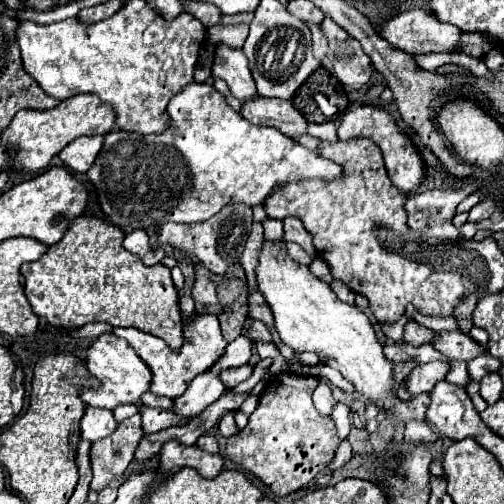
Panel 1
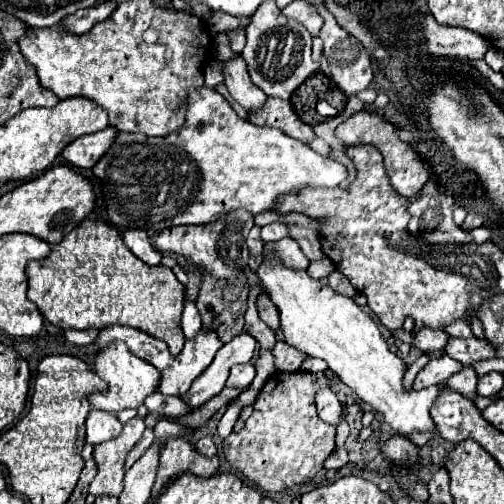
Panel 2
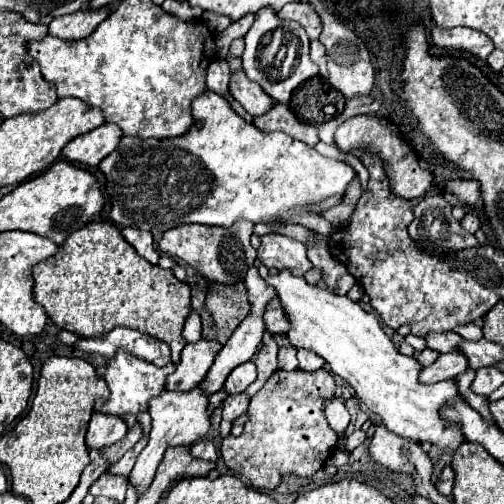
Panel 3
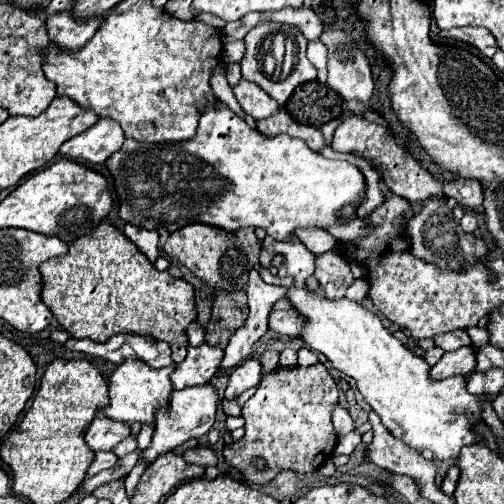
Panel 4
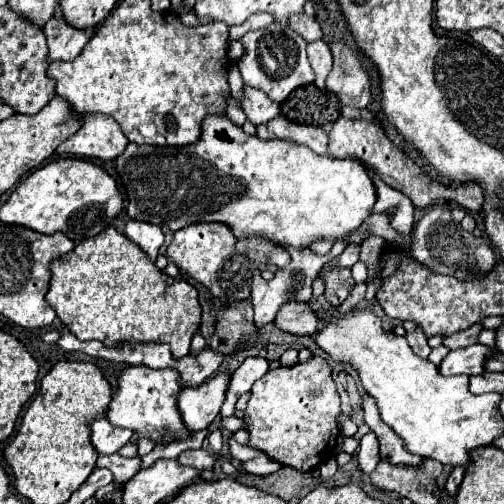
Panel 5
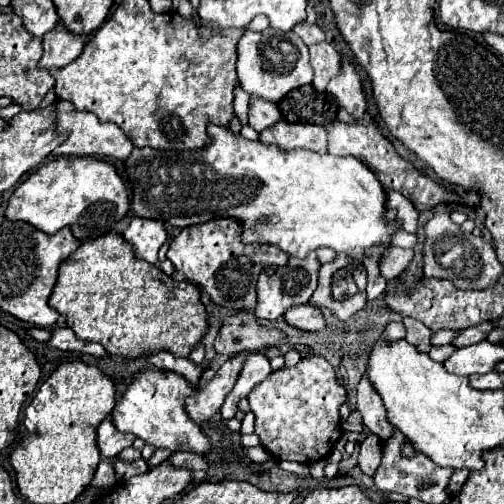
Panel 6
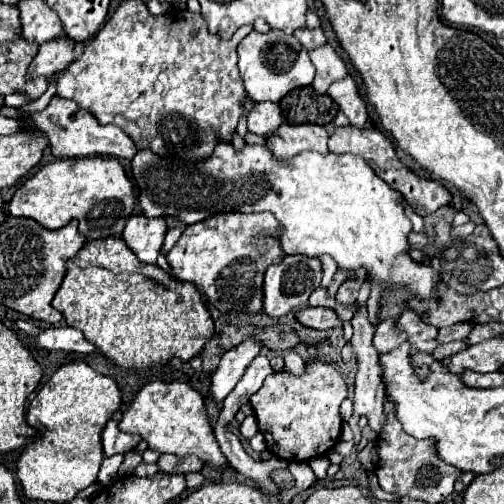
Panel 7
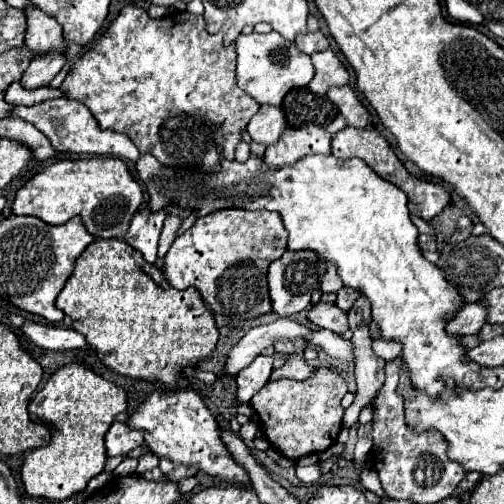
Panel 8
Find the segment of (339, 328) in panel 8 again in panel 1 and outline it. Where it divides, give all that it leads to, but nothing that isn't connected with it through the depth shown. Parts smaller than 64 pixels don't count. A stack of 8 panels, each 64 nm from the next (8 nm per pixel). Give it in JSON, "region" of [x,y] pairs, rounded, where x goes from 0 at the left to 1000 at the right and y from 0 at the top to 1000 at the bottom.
{"region":[[[500,579],[492,587],[492,611],[496,611],[500,631],[520,635],[536,655],[544,651],[544,623],[540,623],[536,607],[528,603],[528,595],[524,595],[524,587],[516,579]]]}

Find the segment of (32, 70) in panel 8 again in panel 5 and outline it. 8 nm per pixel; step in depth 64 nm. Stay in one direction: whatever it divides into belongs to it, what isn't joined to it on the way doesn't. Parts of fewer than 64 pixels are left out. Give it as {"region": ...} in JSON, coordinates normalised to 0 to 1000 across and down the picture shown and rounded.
{"region":[[[107,32],[103,48],[87,56],[87,67],[95,79],[95,123],[103,119],[135,123],[151,115],[163,103],[167,87],[179,79],[179,71],[167,60],[151,60],[135,52],[123,32]]]}

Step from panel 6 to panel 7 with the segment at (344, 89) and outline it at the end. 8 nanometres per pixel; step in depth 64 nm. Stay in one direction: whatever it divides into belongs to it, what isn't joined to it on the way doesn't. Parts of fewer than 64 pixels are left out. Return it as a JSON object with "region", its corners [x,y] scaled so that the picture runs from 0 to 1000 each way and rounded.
{"region":[[[698,151],[659,167],[651,175],[651,190],[675,210],[675,218],[690,230],[698,250],[722,254],[722,246],[730,238],[730,222],[726,222],[726,206],[718,202],[718,194],[710,187],[710,171]]]}

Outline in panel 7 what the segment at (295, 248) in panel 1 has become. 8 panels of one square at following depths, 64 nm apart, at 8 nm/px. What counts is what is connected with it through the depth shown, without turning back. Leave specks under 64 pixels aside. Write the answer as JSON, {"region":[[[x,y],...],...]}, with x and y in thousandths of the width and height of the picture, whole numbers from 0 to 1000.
{"region":[[[599,504],[563,508],[556,524],[540,524],[528,536],[524,548],[524,619],[532,627],[556,631],[575,619],[587,619],[591,611],[603,611],[611,603],[611,587],[635,571],[639,556],[639,524],[631,512],[611,512]]]}

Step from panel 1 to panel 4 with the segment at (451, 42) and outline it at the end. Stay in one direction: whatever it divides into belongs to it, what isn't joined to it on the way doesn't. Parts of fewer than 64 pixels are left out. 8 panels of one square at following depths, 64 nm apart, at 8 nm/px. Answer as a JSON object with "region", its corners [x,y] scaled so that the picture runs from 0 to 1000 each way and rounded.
{"region":[[[897,56],[897,60],[889,60],[889,63],[873,63],[873,71],[929,83],[929,87],[944,91],[944,95],[948,95],[960,111],[968,111],[968,115],[976,115],[976,111],[988,103],[984,75],[980,75],[976,63],[968,63],[964,56]]]}

